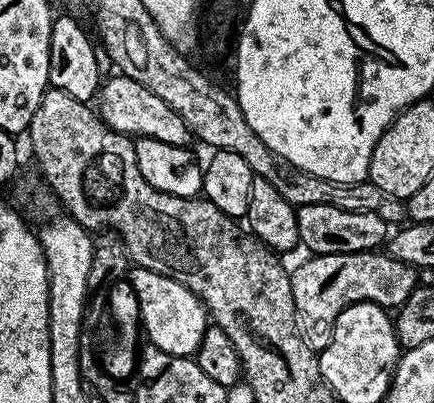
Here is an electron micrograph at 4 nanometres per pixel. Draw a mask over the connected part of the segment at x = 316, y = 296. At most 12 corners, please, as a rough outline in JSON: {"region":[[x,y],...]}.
{"region":[[385,251],[323,253],[291,273],[320,355],[348,305],[400,307],[418,270]]}

